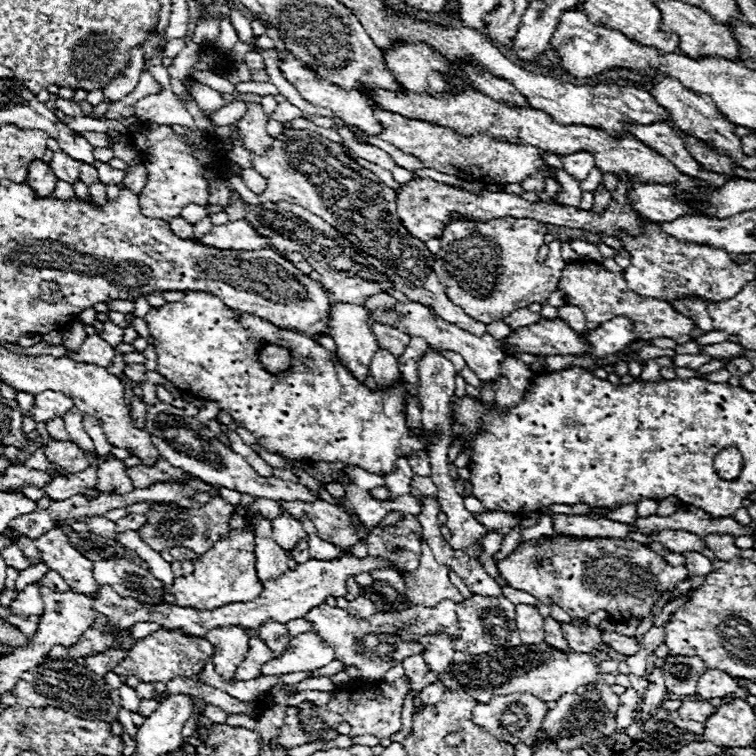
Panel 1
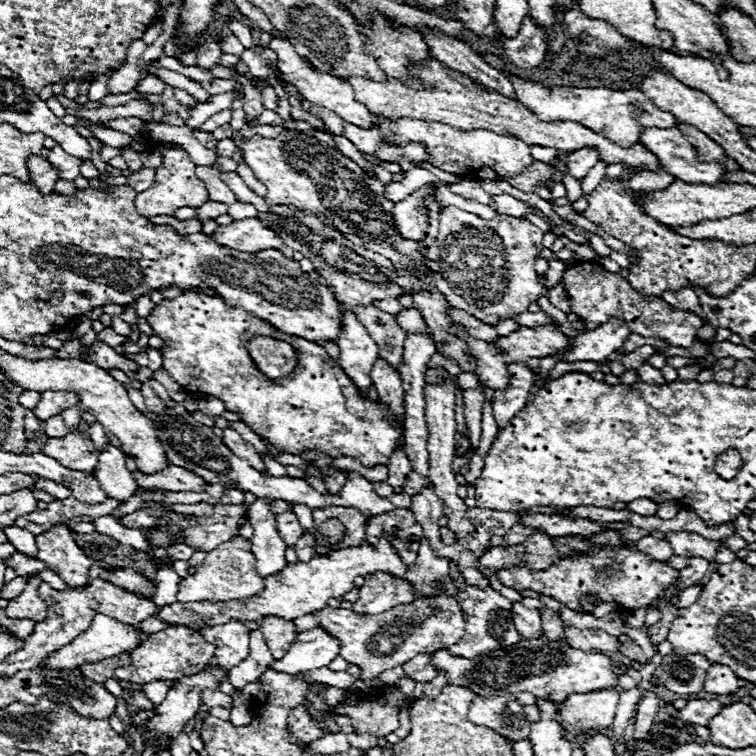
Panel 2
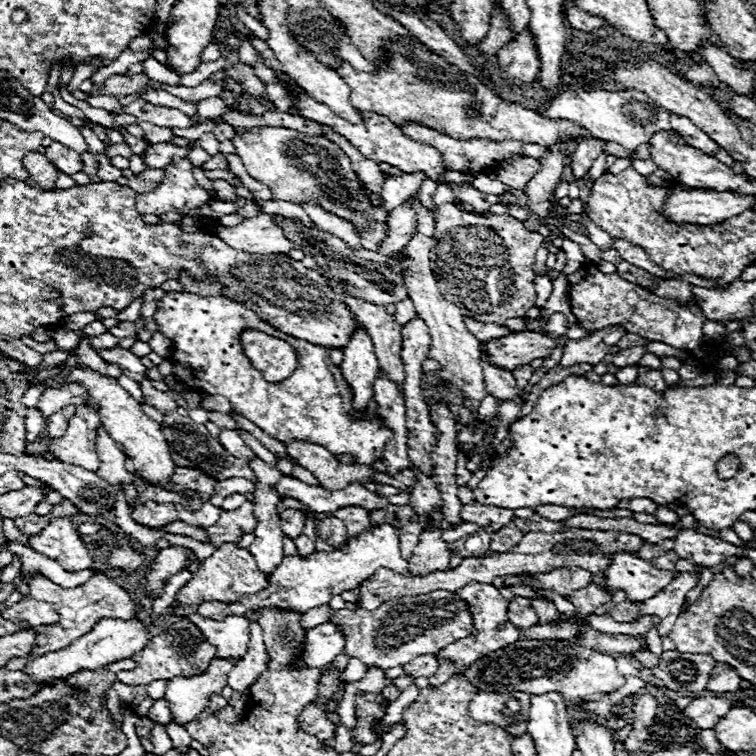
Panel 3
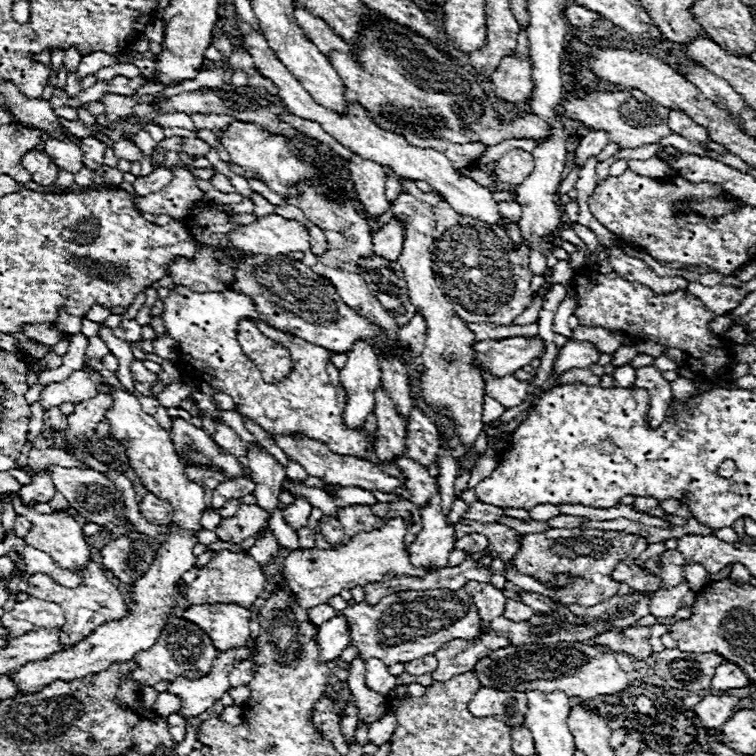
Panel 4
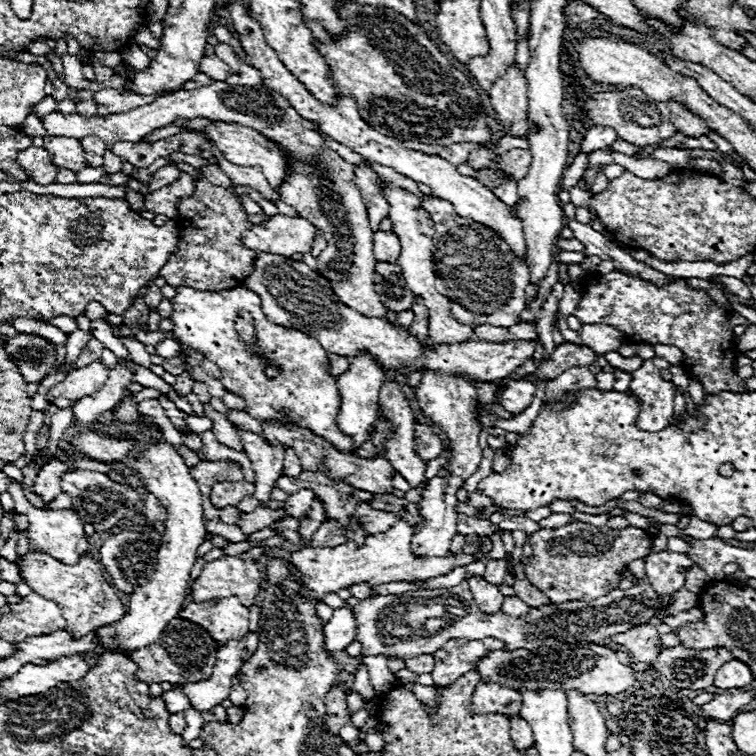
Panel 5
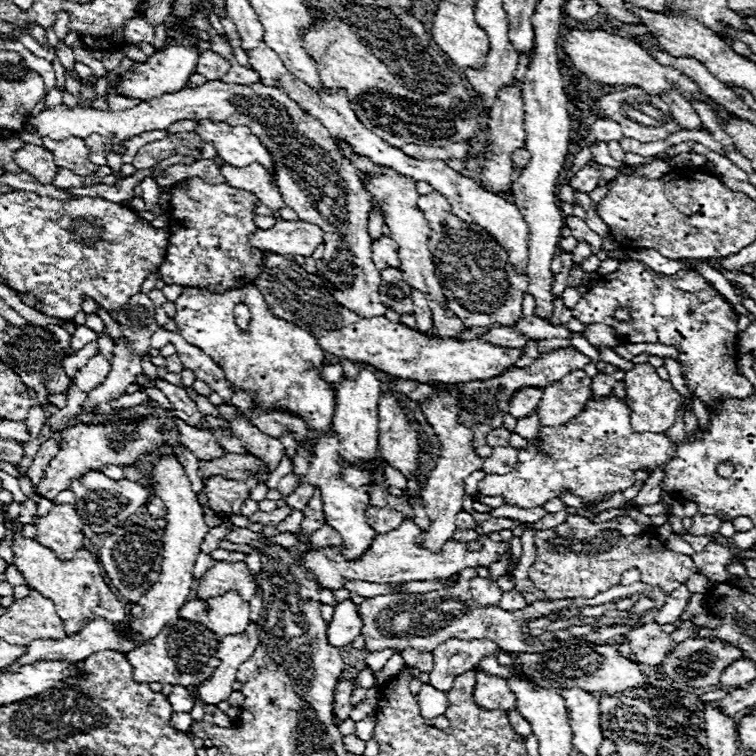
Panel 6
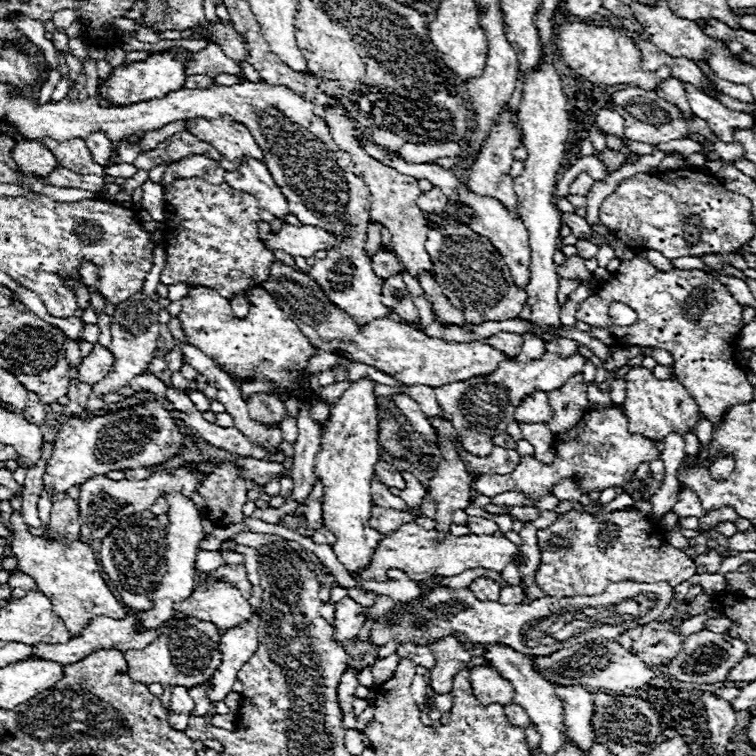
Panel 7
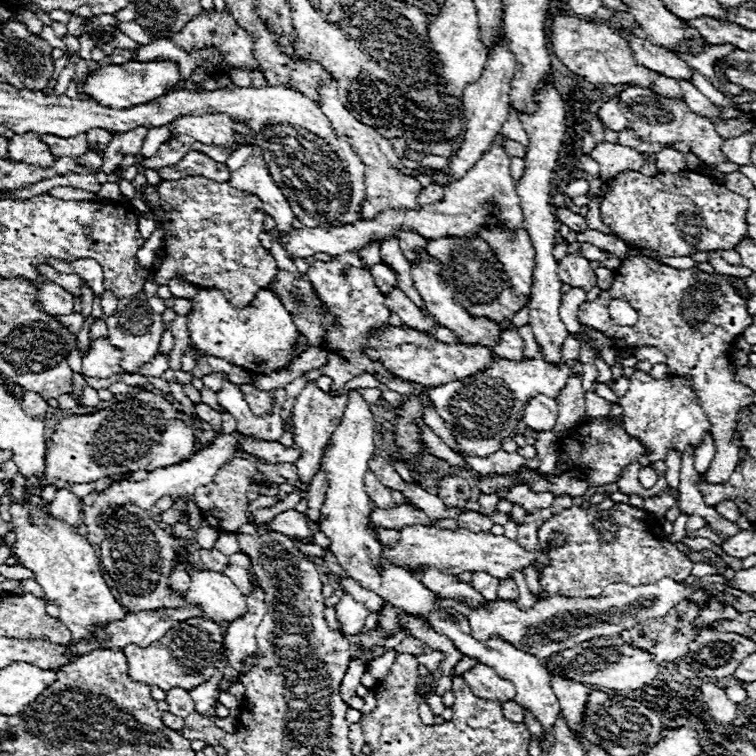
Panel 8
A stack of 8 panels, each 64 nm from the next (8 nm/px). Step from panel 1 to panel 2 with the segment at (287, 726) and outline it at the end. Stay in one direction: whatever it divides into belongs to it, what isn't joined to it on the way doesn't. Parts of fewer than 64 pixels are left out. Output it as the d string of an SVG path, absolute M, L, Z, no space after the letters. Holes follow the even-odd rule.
M302 706L302 708L294 708L294 714L290 714L290 734L294 740L300 742L312 742L314 738L322 738L328 734L328 730L322 726L322 722L318 722L316 718L310 716L310 712Z

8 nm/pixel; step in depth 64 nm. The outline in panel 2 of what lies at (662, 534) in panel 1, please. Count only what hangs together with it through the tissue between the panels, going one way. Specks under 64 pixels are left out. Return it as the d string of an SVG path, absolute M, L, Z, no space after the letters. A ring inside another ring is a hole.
M670 532L666 534L666 540L672 544L672 550L676 556L704 558L708 562L716 560L716 552L720 548L720 542L708 540L694 532Z

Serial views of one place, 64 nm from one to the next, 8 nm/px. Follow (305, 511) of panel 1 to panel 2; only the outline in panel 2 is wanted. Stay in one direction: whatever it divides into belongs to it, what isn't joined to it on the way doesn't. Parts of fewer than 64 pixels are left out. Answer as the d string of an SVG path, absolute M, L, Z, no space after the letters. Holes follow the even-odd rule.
M328 506L328 508L322 508L322 510L312 510L312 516L314 516L314 522L316 522L316 528L320 528L322 522L326 522L328 518L338 518L346 526L346 534L344 534L342 542L338 542L334 548L358 546L364 540L364 536L366 536L368 520L356 508Z

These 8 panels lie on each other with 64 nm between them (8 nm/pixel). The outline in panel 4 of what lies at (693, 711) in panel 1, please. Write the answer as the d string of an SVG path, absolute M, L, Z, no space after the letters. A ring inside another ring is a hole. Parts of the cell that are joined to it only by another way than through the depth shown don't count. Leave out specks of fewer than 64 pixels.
M710 694L700 704L694 706L694 712L698 714L704 728L718 728L734 714L738 702L740 702L740 698L736 698L736 696Z

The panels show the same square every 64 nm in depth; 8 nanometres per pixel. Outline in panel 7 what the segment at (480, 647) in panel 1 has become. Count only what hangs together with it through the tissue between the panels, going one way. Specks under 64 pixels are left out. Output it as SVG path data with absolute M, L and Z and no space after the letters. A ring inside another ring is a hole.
M476 578L472 584L470 584L470 590L474 592L474 596L478 600L498 600L500 596L500 586L498 582L494 582L492 578ZM445 636L442 640L436 640L434 644L428 644L428 648L436 656L436 666L430 670L428 684L436 694L448 694L452 690L454 676L464 668L464 664L470 658L482 656L482 650L468 652L464 645L453 636Z

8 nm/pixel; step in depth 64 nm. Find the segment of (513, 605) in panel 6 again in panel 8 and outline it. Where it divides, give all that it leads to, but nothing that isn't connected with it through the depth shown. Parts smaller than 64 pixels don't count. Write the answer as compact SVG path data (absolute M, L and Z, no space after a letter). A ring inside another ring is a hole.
M504 578L500 580L500 586L498 586L498 598L500 600L516 600L518 598L518 588L512 580Z

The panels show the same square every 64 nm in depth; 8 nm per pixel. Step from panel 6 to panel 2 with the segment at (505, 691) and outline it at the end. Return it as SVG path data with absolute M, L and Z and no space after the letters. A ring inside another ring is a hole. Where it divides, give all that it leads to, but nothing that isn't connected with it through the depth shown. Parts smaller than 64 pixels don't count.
M518 692L510 696L476 696L470 704L468 720L480 726L488 726L510 740L524 740L530 736L530 724L538 720L538 708L534 704L536 696L530 692ZM518 700L522 712L514 714L508 710L508 702Z

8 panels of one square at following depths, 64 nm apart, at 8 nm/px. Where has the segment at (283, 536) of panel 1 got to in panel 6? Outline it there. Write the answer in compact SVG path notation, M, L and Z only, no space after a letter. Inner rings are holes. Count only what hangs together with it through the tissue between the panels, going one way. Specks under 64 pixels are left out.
M298 484L298 488L286 498L286 504L288 506L292 506L294 510L304 510L306 508L306 504L308 504L308 500L312 498L312 494L314 494L314 486L312 484Z

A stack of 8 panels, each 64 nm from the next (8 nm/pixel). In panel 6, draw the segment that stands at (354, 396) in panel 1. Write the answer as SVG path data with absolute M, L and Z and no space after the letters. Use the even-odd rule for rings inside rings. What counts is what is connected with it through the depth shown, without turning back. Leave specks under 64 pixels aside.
M248 284L246 288L236 288L224 294L212 294L204 292L200 288L184 288L180 298L174 302L176 304L176 324L180 328L182 338L206 352L226 374L226 380L236 388L236 390L252 390L254 392L254 404L262 408L284 408L296 416L300 416L310 428L318 432L328 432L332 414L334 414L334 392L330 390L330 384L322 382L320 370L324 362L324 350L316 344L316 340L296 324L290 324L278 316L272 314L270 306L266 304L262 292ZM242 302L250 308L252 320L246 330L240 330L234 322L234 306Z

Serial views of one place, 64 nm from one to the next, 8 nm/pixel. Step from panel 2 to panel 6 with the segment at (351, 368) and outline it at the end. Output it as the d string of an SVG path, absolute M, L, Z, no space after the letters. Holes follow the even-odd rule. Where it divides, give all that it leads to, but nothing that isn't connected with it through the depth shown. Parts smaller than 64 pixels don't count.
M366 366L360 372L360 376L354 380L342 380L336 392L336 412L332 420L334 434L322 434L322 432L316 434L318 436L316 454L304 478L288 474L278 484L278 492L282 496L294 492L298 480L304 480L320 488L326 524L330 524L342 536L340 548L346 560L358 560L358 556L364 556L366 548L370 548L370 544L374 542L374 536L378 536L366 524L366 508L370 504L370 490L366 488L366 484L370 484L370 464L378 458L376 408L378 408L378 398L382 394L380 386L382 382L376 378L376 370L372 366Z

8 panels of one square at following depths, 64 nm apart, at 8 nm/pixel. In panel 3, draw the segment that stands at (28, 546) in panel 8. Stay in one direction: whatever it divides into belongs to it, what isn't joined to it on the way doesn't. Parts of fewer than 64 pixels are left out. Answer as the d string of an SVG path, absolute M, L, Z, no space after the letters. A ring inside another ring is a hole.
M94 570L94 576L80 588L60 588L58 584L50 582L46 576L34 576L28 582L29 594L40 601L52 602L56 604L59 612L60 622L52 625L41 625L34 628L36 631L36 646L32 650L32 656L28 658L14 658L6 664L6 670L22 670L24 666L30 664L30 660L34 660L36 656L42 656L46 652L58 650L58 648L66 648L70 646L74 640L78 640L78 636L84 636L86 632L90 632L90 628L94 628L94 624L98 624L98 620L102 618L122 618L122 620L130 620L136 616L138 612L138 604L118 586L114 584L110 578L106 578L100 570Z

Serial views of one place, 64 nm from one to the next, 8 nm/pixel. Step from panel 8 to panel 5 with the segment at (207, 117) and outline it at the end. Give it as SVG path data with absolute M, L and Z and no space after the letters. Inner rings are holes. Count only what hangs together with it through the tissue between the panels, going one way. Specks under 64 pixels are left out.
M212 122L210 126L202 128L208 136L208 140L212 140L212 144L222 152L222 156L236 164L236 166L260 166L266 180L270 182L272 188L280 188L282 180L284 180L284 172L286 172L286 156L274 146L274 142L266 140L262 134L258 134L256 130L248 128L248 126L240 126L240 124L226 124L226 122Z

